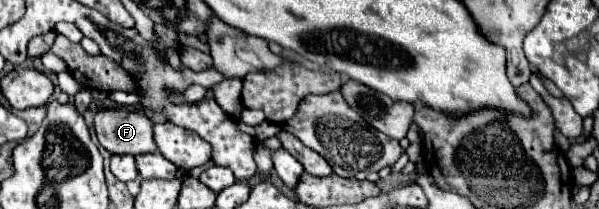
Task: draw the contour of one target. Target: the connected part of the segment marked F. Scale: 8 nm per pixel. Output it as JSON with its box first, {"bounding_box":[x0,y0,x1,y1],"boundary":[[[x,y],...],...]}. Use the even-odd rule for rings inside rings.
{"bounding_box":[95,108,157,154],"boundary":[[[125,108],[99,110],[95,114],[95,132],[99,144],[111,154],[147,154],[157,152],[153,140],[153,122],[143,112]]]}

